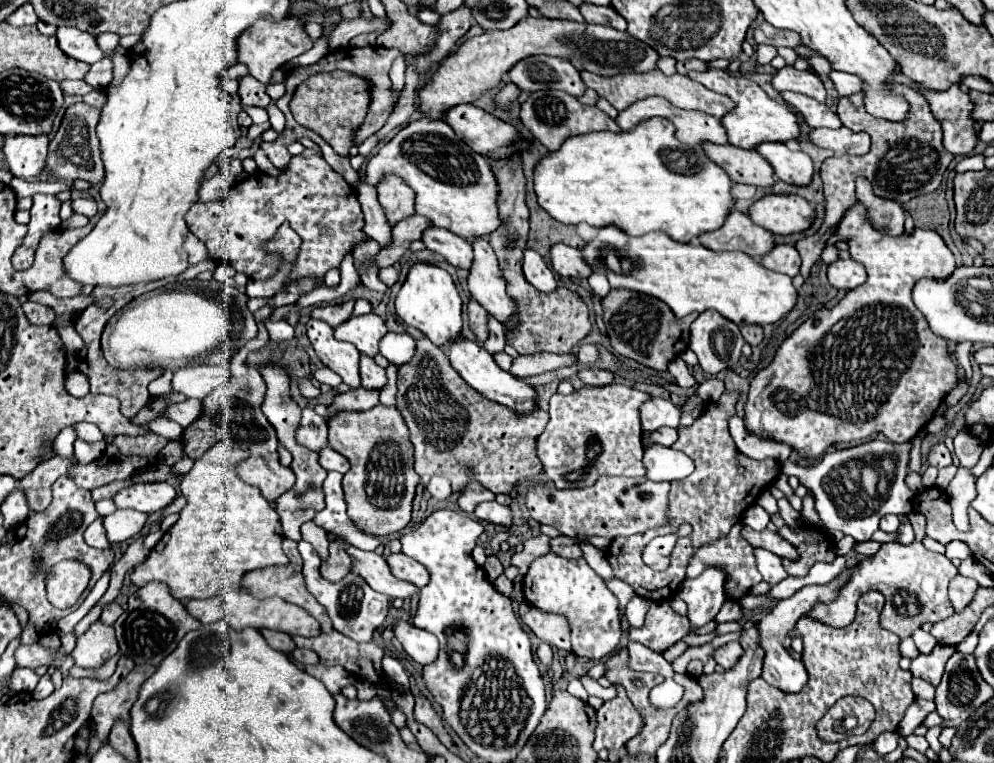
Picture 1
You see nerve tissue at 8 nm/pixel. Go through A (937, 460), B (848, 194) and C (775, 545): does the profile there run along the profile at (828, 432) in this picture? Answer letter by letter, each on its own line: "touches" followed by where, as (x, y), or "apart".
A: apart
B: touches (842, 217)
C: apart

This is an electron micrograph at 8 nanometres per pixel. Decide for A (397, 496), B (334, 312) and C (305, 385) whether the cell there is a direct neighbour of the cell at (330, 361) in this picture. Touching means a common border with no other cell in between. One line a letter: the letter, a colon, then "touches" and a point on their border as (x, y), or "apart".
A: apart
B: touches (323, 321)
C: apart

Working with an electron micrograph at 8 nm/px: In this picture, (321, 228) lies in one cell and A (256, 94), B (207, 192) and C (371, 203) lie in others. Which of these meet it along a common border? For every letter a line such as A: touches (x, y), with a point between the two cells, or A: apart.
A: apart
B: touches (219, 199)
C: touches (361, 211)

